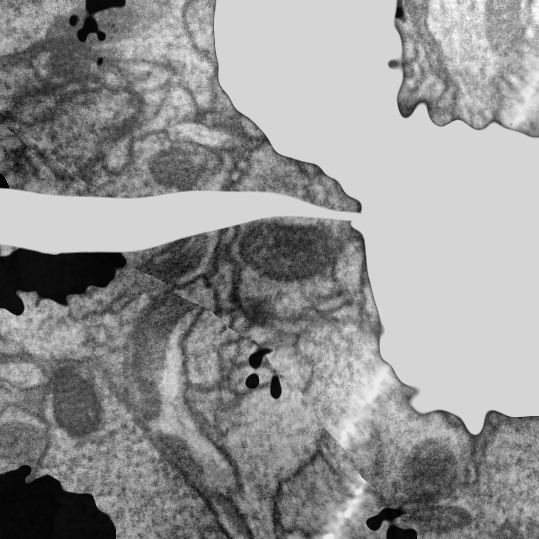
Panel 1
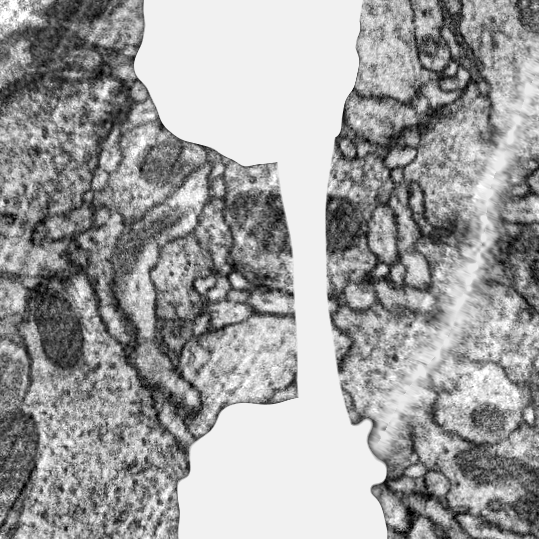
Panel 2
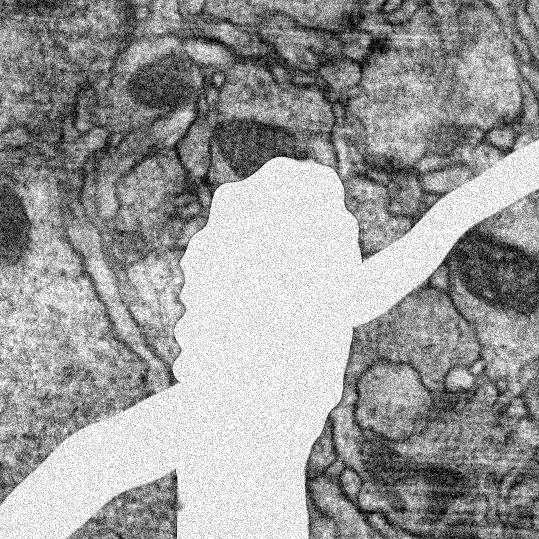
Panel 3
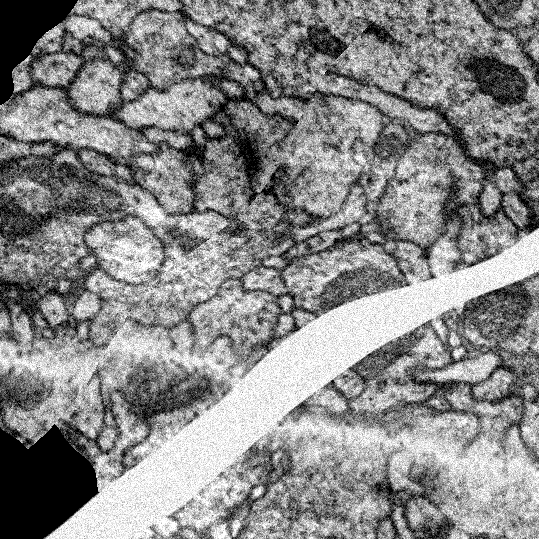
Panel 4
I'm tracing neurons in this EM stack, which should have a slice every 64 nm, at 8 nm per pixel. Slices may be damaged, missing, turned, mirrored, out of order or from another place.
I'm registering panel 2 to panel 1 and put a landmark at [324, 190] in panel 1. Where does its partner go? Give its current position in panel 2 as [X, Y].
[362, 173]

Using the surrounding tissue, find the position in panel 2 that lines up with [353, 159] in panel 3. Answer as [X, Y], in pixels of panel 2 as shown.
[413, 222]

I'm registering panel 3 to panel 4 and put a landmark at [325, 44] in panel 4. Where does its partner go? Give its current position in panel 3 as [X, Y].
[71, 360]

